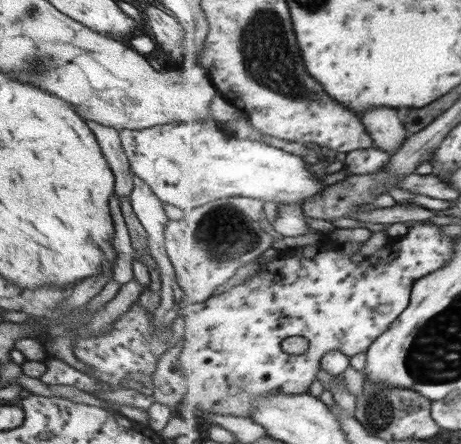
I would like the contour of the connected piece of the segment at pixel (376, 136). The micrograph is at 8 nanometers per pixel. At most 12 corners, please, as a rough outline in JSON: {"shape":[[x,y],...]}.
{"shape":[[397,109],[360,114],[374,146],[395,153],[410,133]]}

